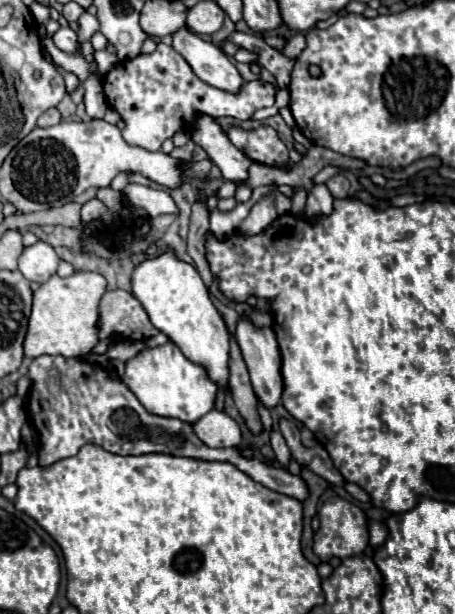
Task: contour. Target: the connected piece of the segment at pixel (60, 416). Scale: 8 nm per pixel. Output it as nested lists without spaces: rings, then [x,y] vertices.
[[[38,356],[32,360],[28,370],[32,378],[32,388],[28,396],[28,414],[30,422],[38,430],[40,438],[40,464],[48,466],[68,456],[76,456],[78,450],[92,442],[102,446],[112,454],[148,454],[162,452],[174,456],[188,456],[198,460],[218,460],[230,462],[252,480],[264,484],[270,490],[292,496],[296,500],[308,498],[308,486],[300,476],[290,474],[284,468],[274,468],[258,458],[246,460],[240,456],[238,448],[208,448],[198,440],[192,426],[176,420],[150,414],[130,388],[122,380],[114,380],[96,364],[88,364],[78,358],[64,356]]]

